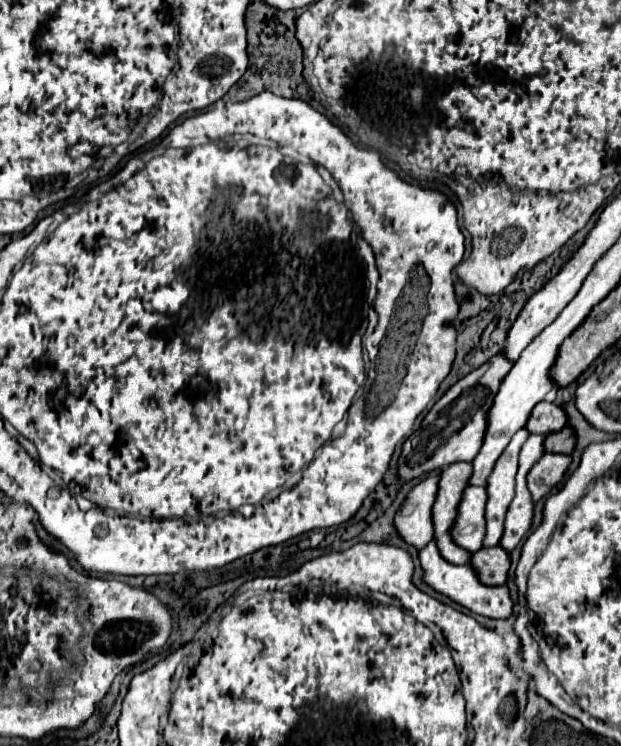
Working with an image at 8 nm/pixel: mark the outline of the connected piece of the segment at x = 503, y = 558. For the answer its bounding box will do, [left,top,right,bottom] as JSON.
[471,545,511,585]

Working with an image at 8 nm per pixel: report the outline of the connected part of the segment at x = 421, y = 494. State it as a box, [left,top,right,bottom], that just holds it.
[395,475,439,549]

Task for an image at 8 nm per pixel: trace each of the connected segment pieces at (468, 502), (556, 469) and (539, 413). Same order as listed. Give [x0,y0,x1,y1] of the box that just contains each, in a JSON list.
[[451,487,485,549],[527,453,571,501],[527,401,567,435]]

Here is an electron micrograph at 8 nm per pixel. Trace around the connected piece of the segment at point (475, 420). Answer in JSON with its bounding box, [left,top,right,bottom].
[399,353,513,481]

